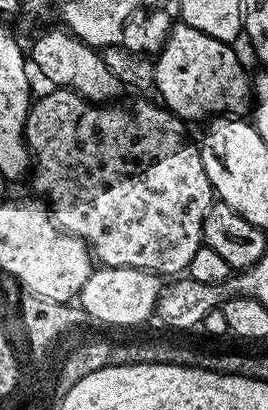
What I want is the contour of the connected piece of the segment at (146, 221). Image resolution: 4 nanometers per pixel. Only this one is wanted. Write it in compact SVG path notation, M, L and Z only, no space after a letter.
M62 89L48 90L48 95L43 95L31 104L31 112L27 115L27 149L31 152L33 170L29 180L35 186L34 194L42 197L50 212L51 218L62 229L71 235L83 240L91 249L91 254L104 267L132 267L142 271L151 271L160 277L179 277L186 272L189 261L193 261L193 253L203 246L203 222L205 213L213 202L211 182L205 173L205 165L199 156L199 148L187 136L188 124L166 107L155 103L135 103L132 107L111 107L115 105L100 105L84 99L76 91Z

